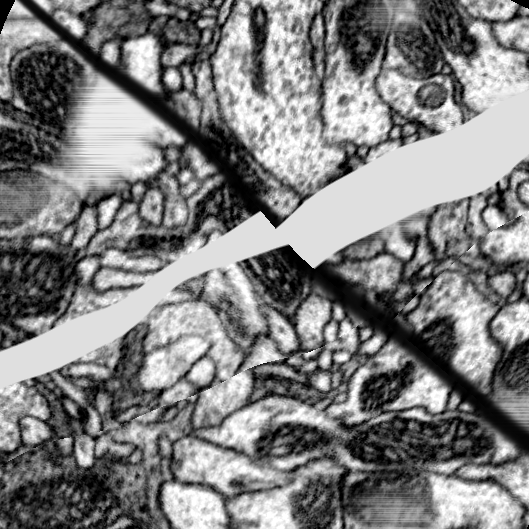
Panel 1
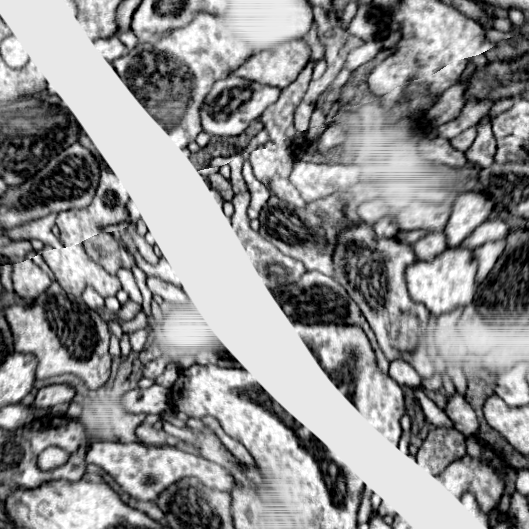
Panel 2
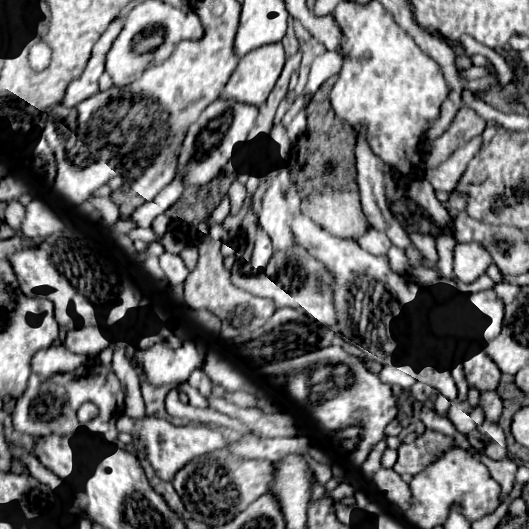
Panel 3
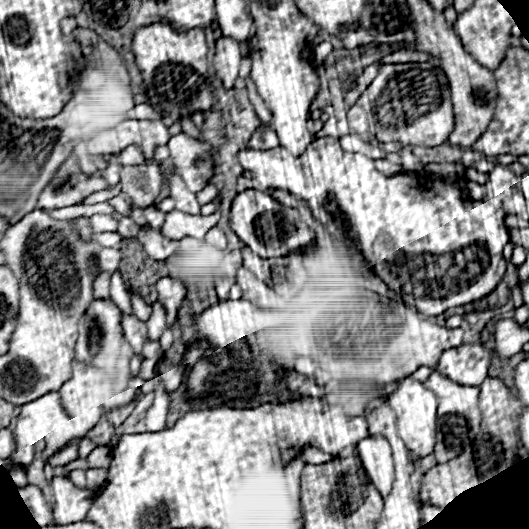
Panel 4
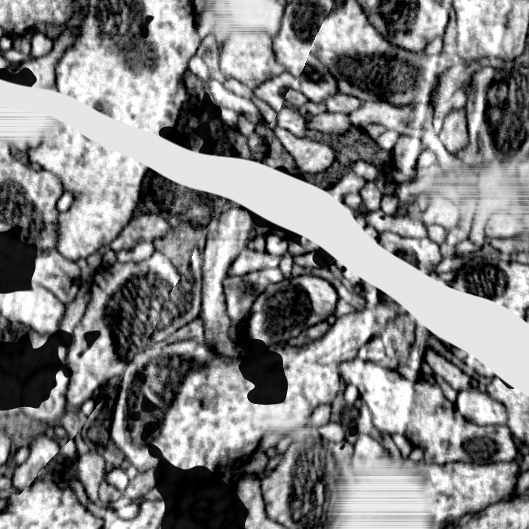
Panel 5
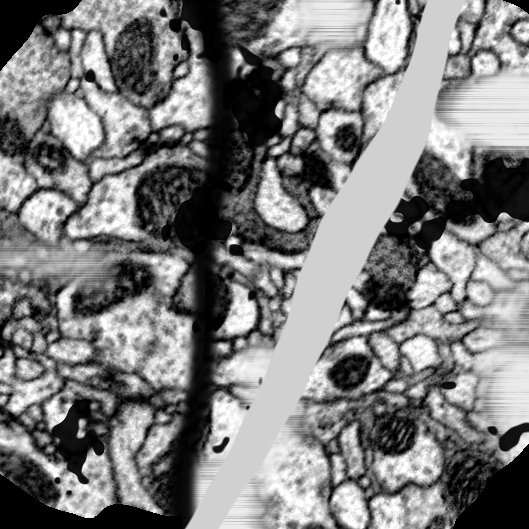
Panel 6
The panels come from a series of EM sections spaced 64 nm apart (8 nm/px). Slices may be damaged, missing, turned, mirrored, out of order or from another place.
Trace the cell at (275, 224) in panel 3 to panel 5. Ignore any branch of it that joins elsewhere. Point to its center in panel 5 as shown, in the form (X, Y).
(229, 234)

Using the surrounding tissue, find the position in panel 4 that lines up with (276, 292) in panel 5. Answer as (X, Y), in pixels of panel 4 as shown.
(267, 249)

